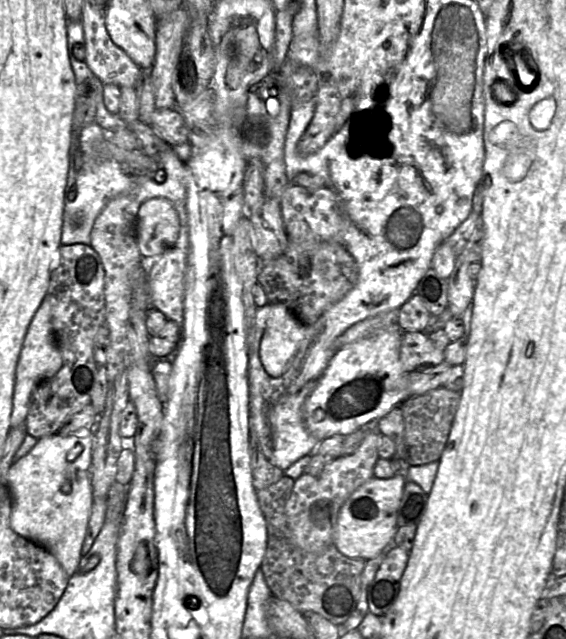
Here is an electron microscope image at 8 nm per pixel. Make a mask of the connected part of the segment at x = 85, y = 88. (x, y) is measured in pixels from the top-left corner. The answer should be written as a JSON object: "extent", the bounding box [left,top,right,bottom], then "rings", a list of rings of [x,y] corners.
{"extent":[72,73,103,129],"rings":[[[93,73],[76,85],[72,117],[74,129],[83,128],[94,122],[97,105],[103,102],[103,85]]]}

